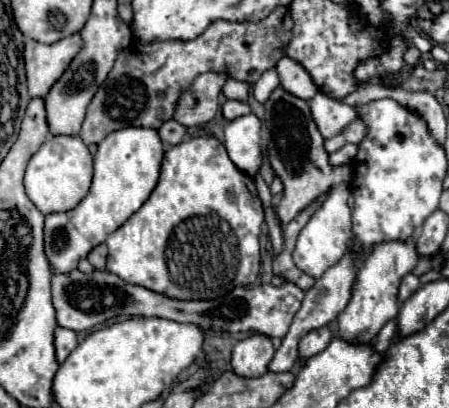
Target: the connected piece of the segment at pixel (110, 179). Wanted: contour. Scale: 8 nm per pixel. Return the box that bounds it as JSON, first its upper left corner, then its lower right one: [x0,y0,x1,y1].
[44,127,164,273]

